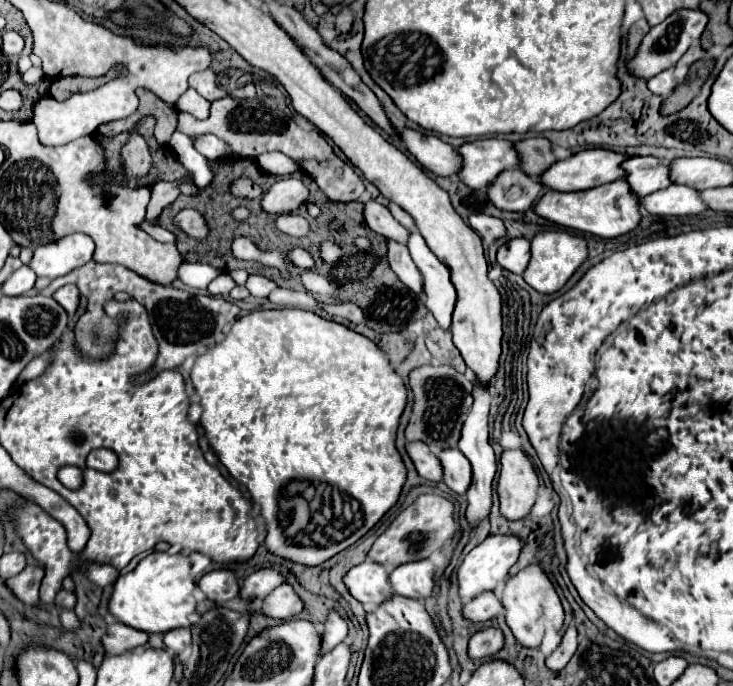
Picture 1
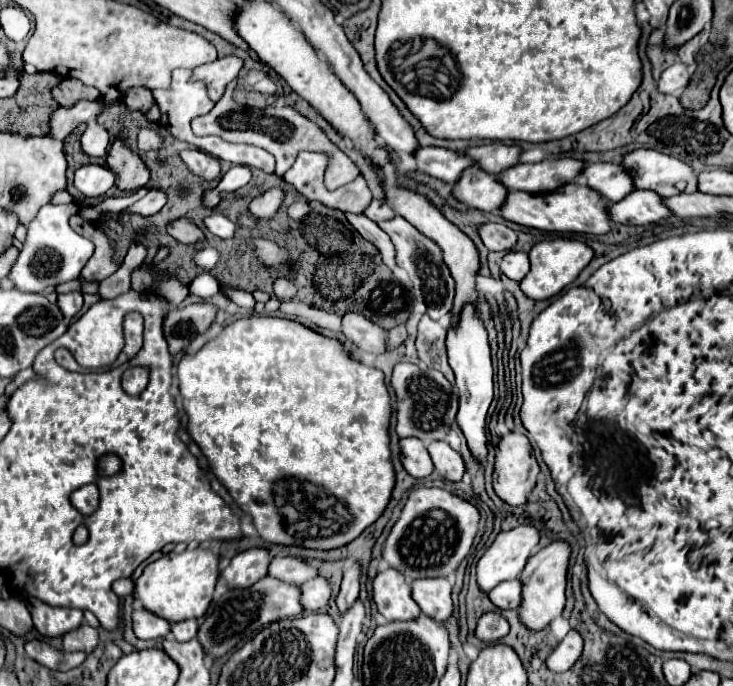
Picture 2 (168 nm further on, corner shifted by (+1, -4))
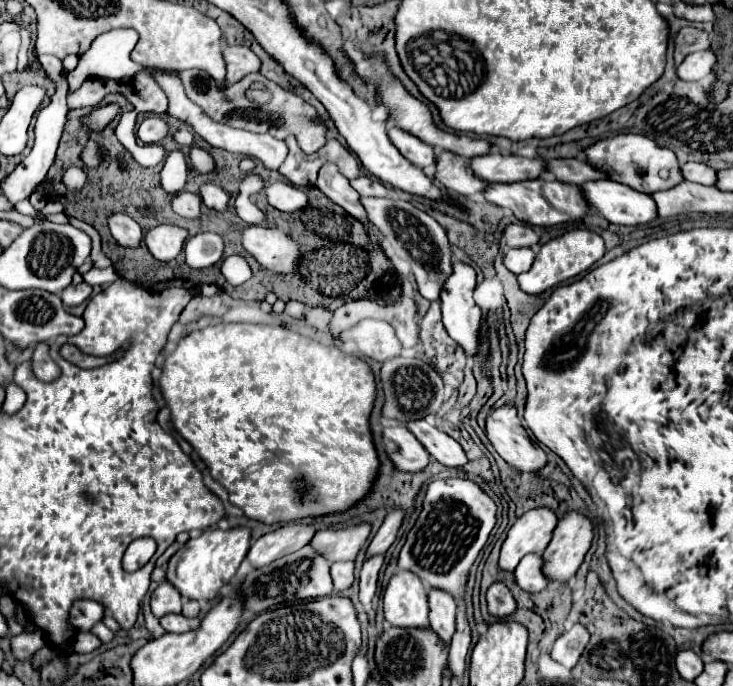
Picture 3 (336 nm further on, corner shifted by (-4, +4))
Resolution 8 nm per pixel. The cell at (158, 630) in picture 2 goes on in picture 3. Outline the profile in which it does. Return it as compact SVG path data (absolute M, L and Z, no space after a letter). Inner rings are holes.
M161 582L151 594L151 610L159 618L167 612L181 612L181 594L169 582Z

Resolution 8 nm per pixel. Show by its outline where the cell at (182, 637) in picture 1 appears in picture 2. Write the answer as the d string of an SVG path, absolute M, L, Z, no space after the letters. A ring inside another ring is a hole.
M186 620L186 622L182 622L182 624L174 624L174 626L170 628L170 634L172 634L174 640L178 640L178 642L188 642L188 640L194 640L194 638L196 638L196 630L198 630L196 622L194 622L194 620Z

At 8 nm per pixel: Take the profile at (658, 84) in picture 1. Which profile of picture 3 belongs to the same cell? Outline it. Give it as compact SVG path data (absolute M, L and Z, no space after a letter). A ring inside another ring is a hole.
M705 50L705 52L693 52L689 54L681 66L677 66L679 78L683 80L703 80L705 76L709 76L713 72L717 58L713 50Z

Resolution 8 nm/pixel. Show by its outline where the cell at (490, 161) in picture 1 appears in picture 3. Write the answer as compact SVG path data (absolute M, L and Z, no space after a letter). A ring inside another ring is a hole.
M389 126L389 140L395 144L395 148L411 162L417 164L419 168L427 168L435 164L435 152L431 146L423 144L419 138L411 136L409 132L403 132L401 128Z

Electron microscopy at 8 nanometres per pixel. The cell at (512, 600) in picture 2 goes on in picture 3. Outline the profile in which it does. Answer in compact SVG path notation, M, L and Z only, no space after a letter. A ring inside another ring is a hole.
M527 554L519 562L519 568L515 568L515 578L519 588L523 588L525 592L541 592L551 582L543 574L543 556L537 554Z

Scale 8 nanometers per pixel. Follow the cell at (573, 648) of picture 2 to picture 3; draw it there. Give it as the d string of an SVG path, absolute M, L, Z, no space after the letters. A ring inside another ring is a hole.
M573 624L573 628L567 630L565 634L561 634L557 638L557 642L553 644L551 658L555 662L559 662L561 666L565 666L567 670L571 670L577 664L581 652L585 650L587 642L589 642L587 628L581 624Z

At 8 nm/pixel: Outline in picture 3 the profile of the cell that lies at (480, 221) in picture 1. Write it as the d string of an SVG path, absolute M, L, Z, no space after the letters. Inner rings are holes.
M509 224L505 228L505 240L509 248L521 248L521 246L537 246L539 244L539 234L527 226L527 224Z

